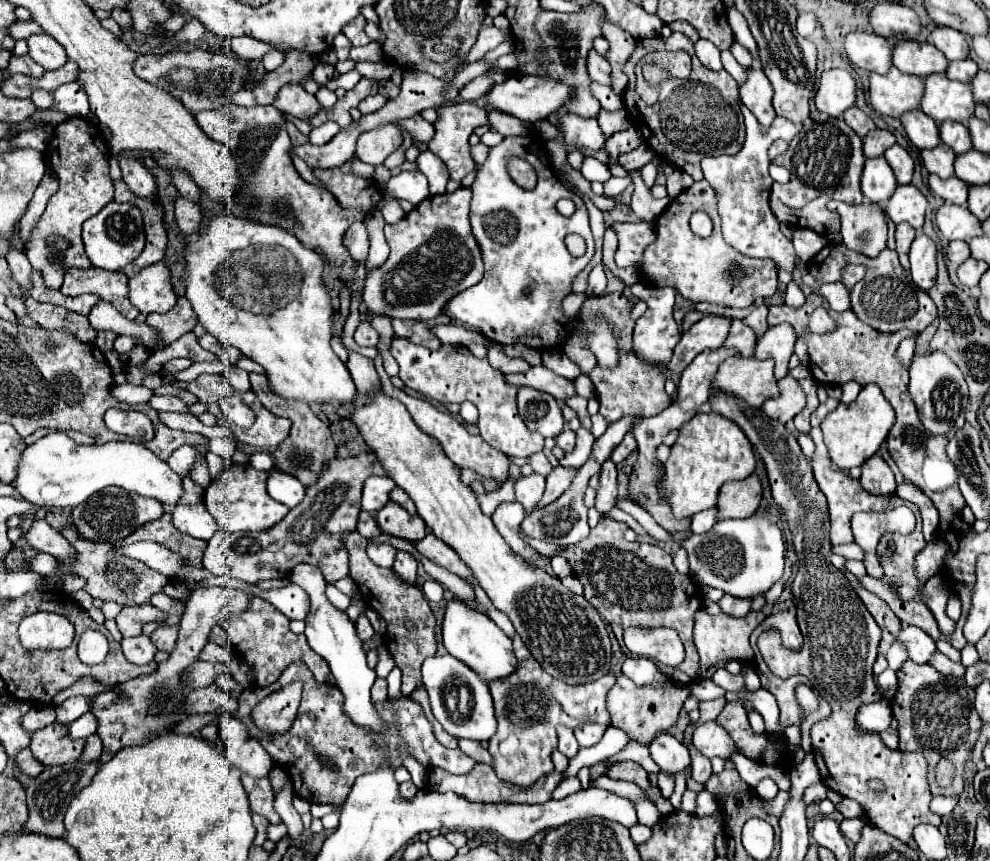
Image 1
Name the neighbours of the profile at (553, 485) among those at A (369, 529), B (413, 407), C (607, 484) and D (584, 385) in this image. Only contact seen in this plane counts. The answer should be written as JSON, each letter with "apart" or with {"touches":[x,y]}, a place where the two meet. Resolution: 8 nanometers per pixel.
{"A":"apart","B":"apart","C":"apart","D":"apart"}

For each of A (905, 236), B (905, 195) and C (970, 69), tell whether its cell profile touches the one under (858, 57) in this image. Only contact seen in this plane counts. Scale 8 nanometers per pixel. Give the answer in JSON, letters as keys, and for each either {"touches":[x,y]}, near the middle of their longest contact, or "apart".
{"A":"apart","B":"apart","C":"apart"}

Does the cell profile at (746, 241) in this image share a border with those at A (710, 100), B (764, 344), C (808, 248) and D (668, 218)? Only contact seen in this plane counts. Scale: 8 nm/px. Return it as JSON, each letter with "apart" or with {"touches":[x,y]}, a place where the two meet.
{"A":{"touches":[723,153]},"B":"apart","C":{"touches":[793,248]},"D":{"touches":[723,235]}}

